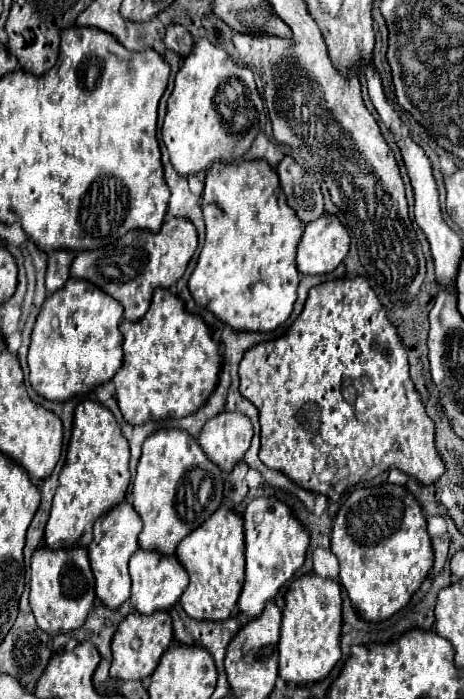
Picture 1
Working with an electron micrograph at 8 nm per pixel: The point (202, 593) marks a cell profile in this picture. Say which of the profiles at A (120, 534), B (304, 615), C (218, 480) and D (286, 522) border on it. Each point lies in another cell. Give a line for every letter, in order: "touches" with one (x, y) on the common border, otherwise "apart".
A: apart
B: apart
C: touches (198, 527)
D: touches (245, 563)

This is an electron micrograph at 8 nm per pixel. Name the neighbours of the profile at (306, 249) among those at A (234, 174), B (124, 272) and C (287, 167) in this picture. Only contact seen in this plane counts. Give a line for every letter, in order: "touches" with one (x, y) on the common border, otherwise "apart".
A: touches (296, 249)
B: apart
C: touches (315, 218)

